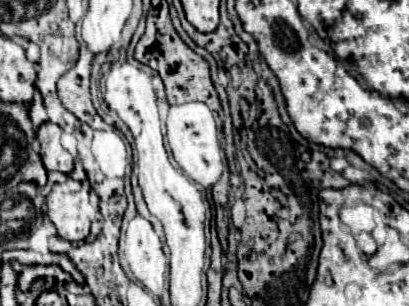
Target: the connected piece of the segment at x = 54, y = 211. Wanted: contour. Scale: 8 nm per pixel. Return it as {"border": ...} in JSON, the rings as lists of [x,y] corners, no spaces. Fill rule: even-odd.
{"border":[[[70,177],[64,183],[54,183],[46,197],[46,207],[48,219],[54,223],[58,235],[68,241],[86,239],[90,225],[98,215],[98,207],[90,201],[88,191]]]}

